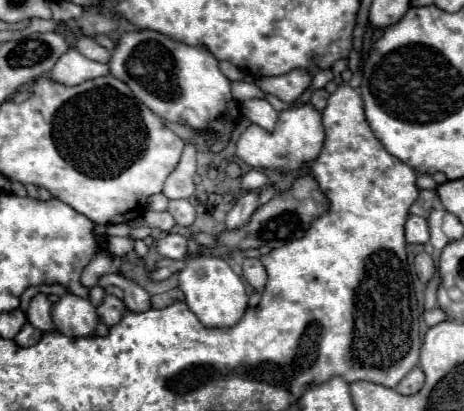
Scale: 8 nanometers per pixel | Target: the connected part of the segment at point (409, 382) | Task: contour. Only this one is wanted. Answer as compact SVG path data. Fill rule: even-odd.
M416 367L414 371L410 371L402 379L402 383L398 383L396 391L402 393L402 395L414 395L414 393L418 393L422 389L422 385L424 385L424 373L422 373L420 367Z

